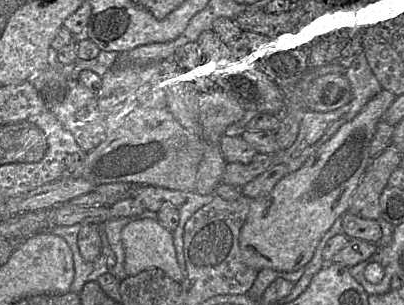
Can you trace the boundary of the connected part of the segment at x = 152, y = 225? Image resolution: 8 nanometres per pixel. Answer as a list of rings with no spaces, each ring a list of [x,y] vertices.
[[[142,218],[129,222],[121,231],[121,240],[125,250],[124,271],[127,276],[156,267],[174,281],[181,283],[183,274],[178,265],[172,231],[164,228],[156,219]]]

